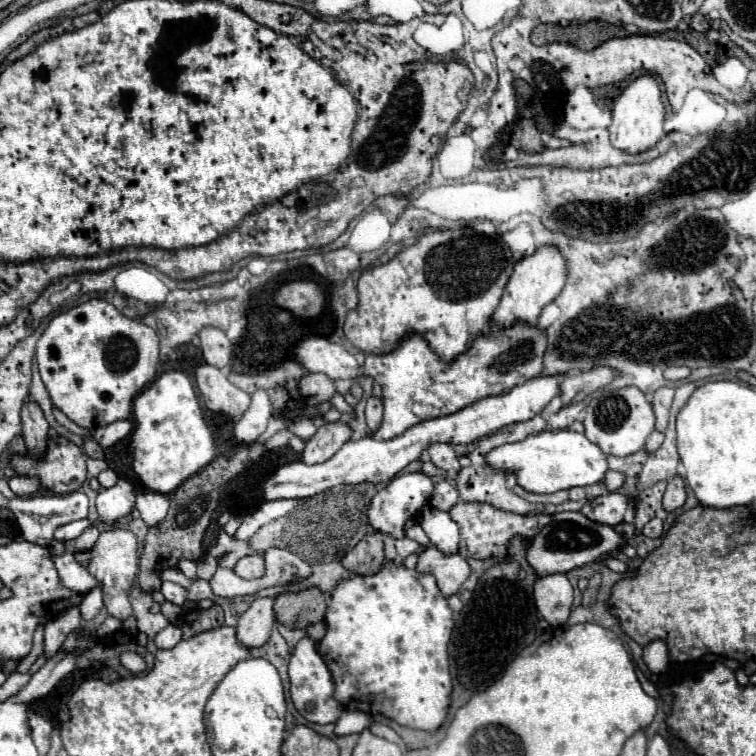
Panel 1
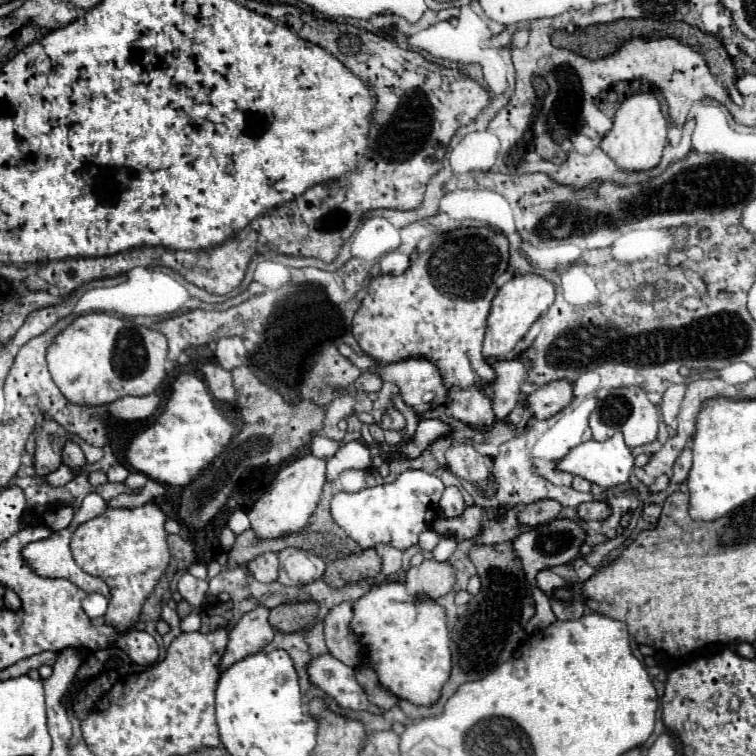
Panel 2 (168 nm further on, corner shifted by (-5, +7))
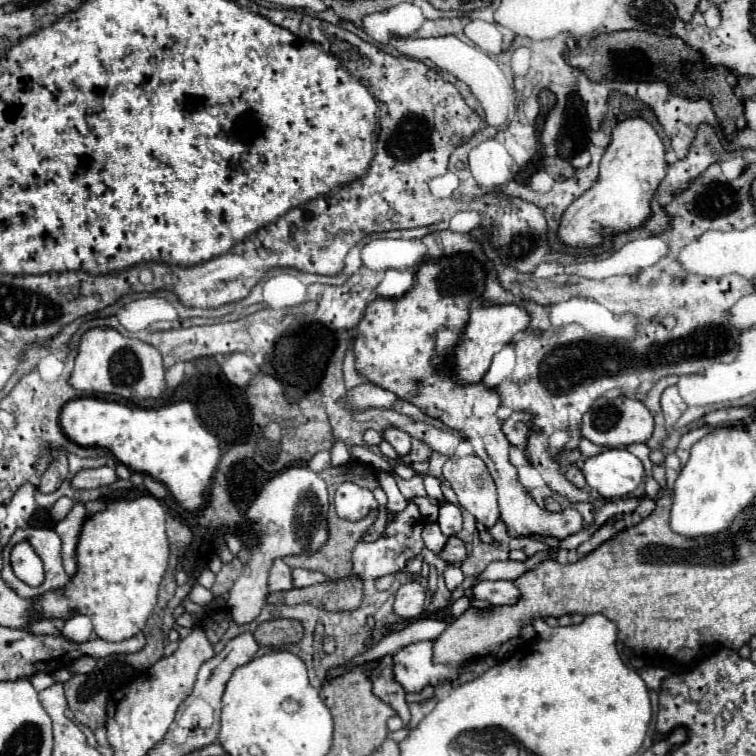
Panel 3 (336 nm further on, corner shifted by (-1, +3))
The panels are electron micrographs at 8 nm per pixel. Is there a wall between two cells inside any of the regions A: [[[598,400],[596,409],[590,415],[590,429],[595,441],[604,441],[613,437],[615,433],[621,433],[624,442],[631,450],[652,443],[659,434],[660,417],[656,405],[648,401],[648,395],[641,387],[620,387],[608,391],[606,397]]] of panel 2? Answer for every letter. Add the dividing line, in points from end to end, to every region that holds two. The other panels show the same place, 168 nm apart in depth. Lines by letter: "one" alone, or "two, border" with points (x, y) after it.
A: one

